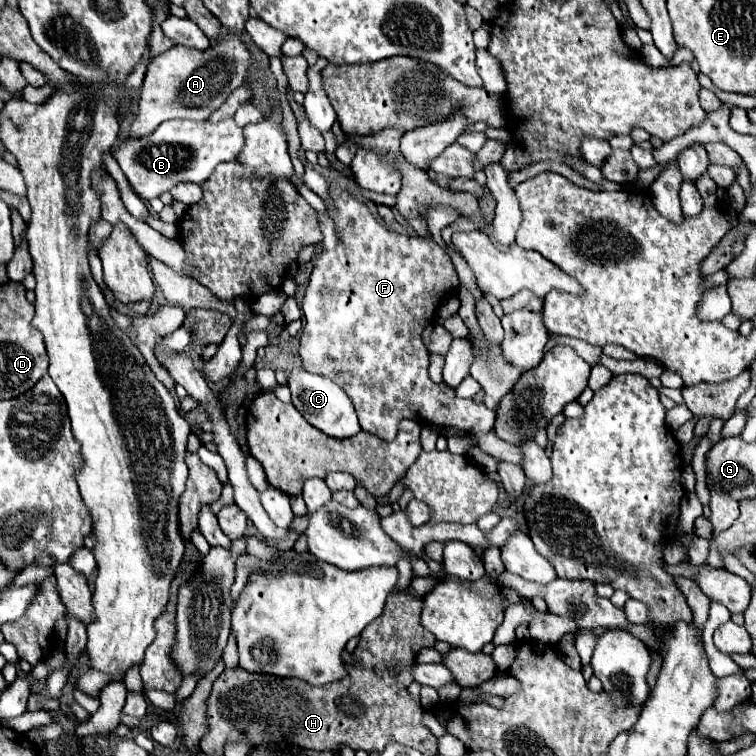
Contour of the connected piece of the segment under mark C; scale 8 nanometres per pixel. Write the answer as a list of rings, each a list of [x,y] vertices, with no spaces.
[[[291,371],[289,373],[289,389],[291,389],[295,409],[319,431],[323,431],[331,437],[337,437],[337,439],[345,439],[345,437],[351,437],[353,433],[361,431],[353,403],[349,401],[345,391],[333,379],[313,375],[307,371],[305,373],[303,371]]]

